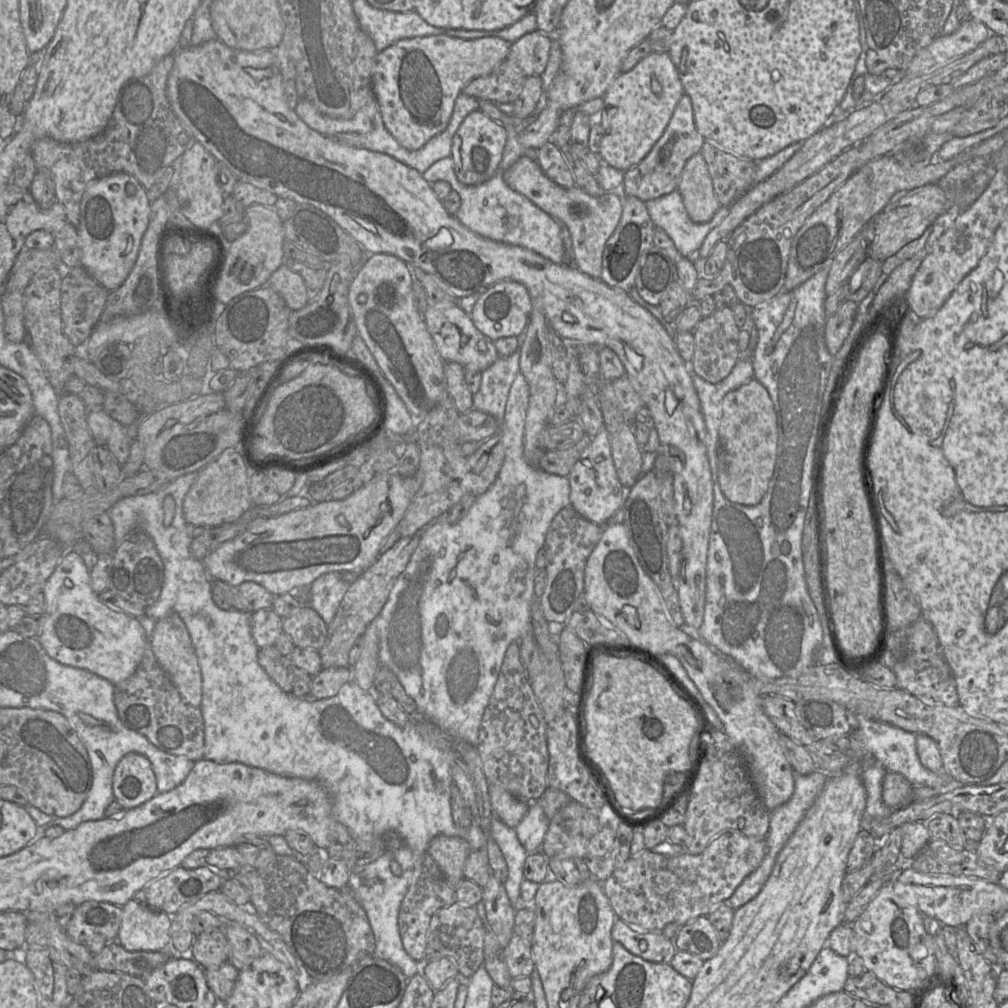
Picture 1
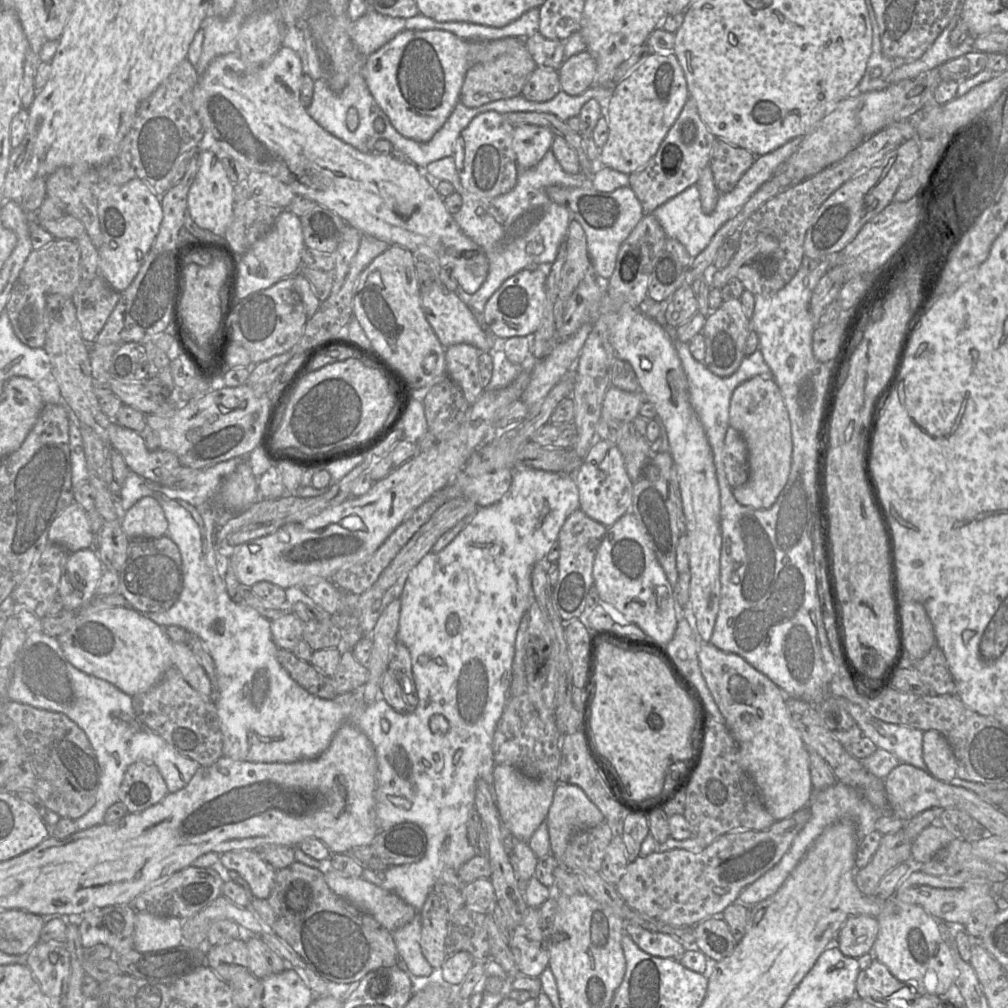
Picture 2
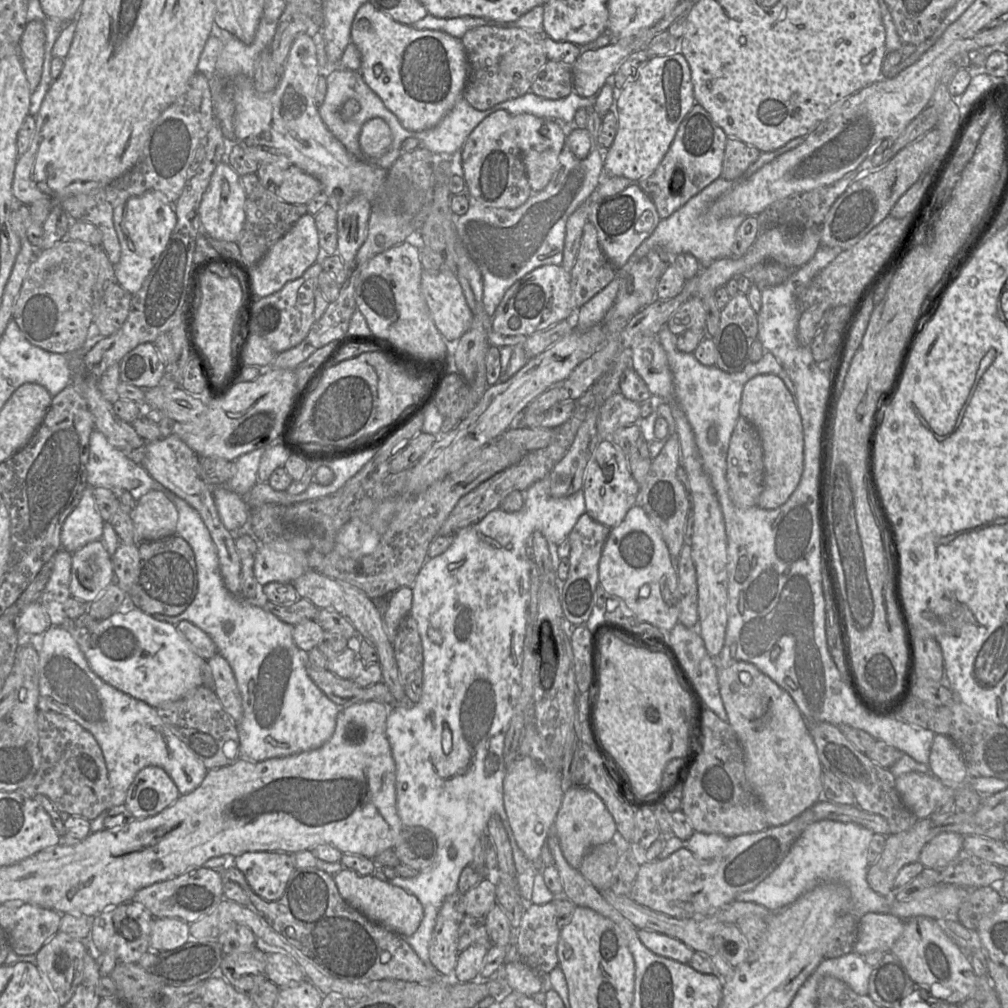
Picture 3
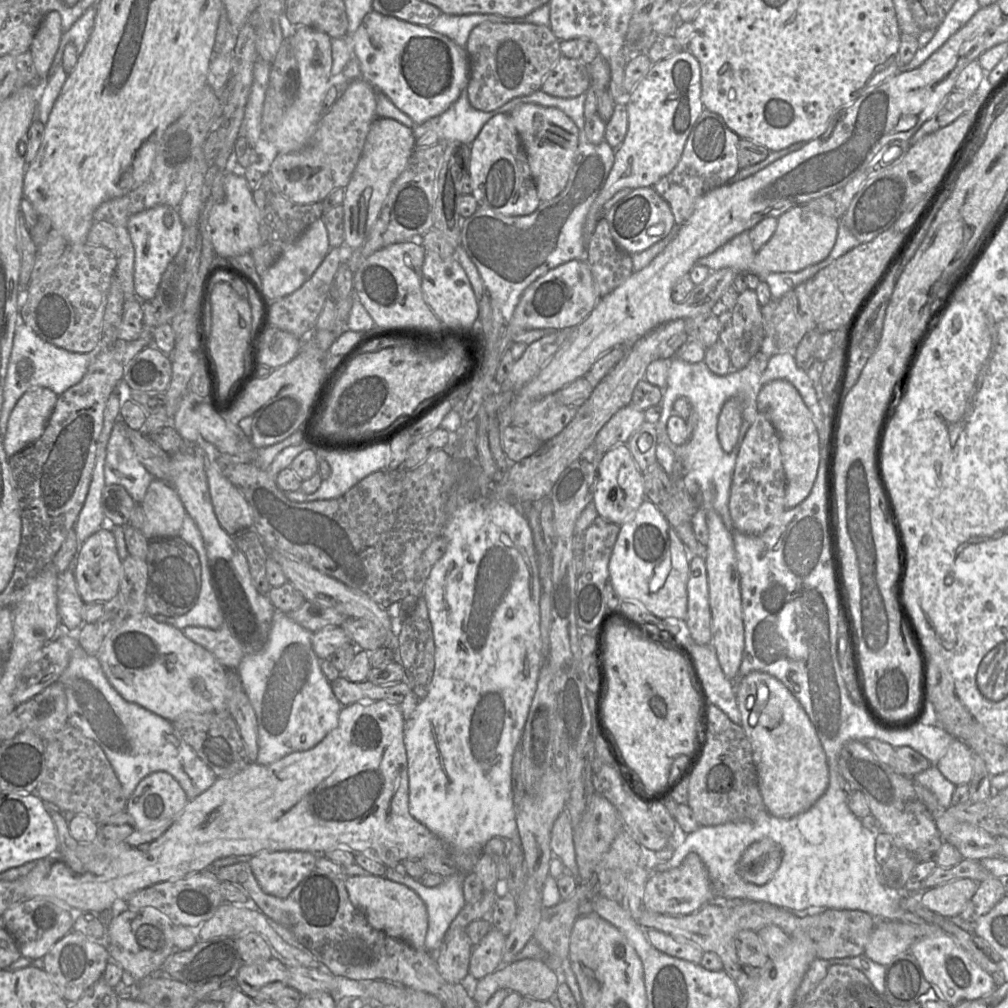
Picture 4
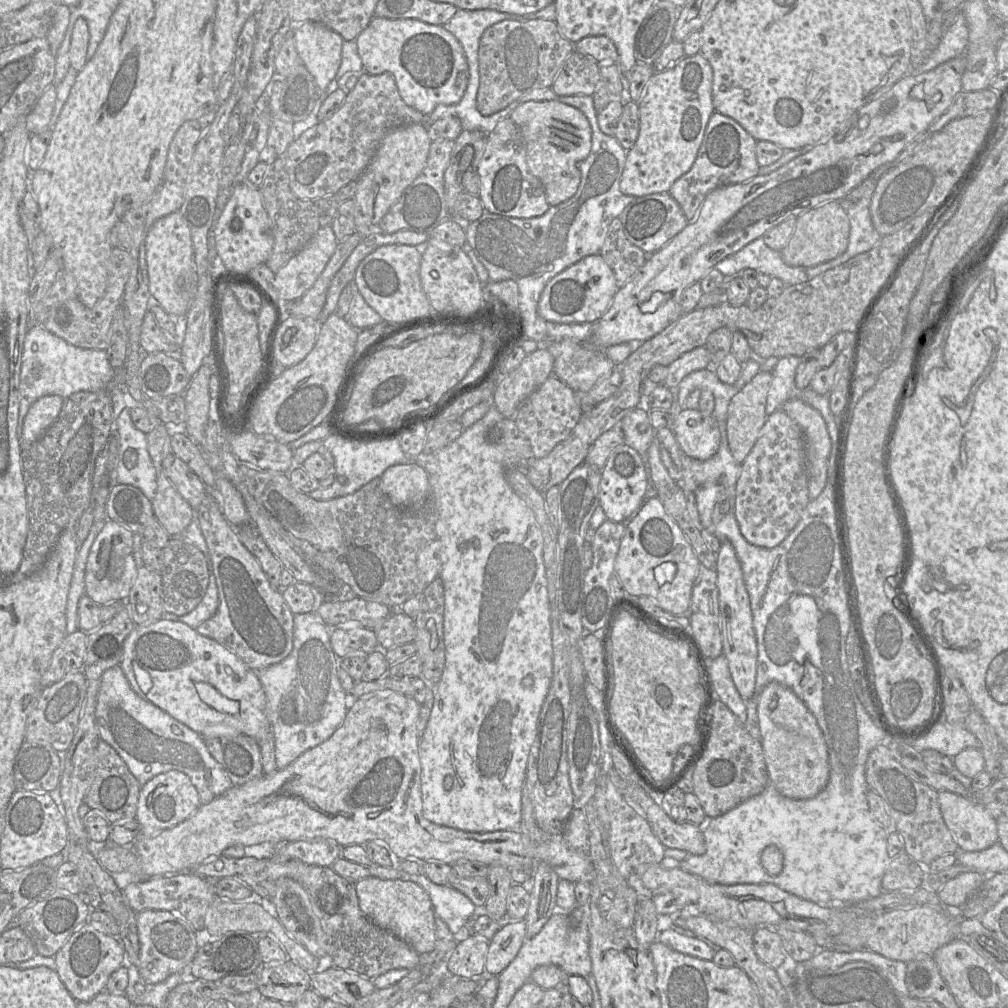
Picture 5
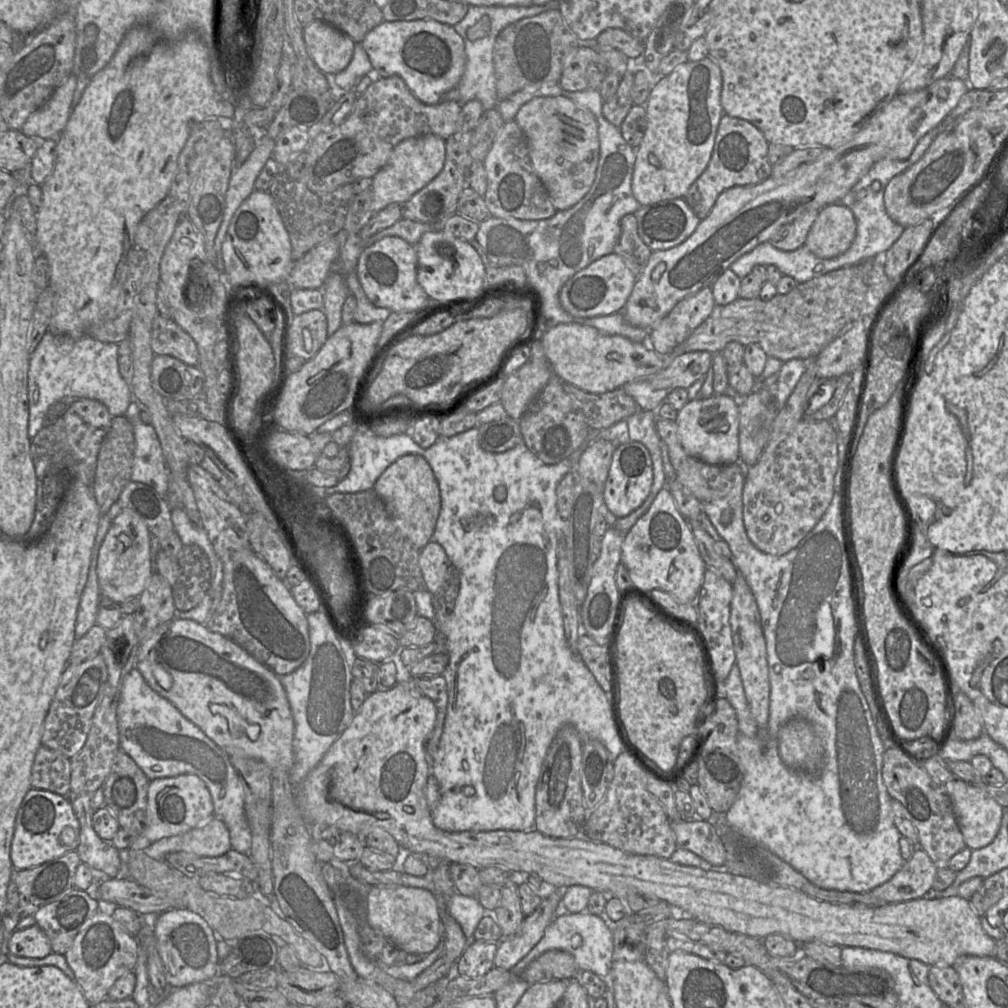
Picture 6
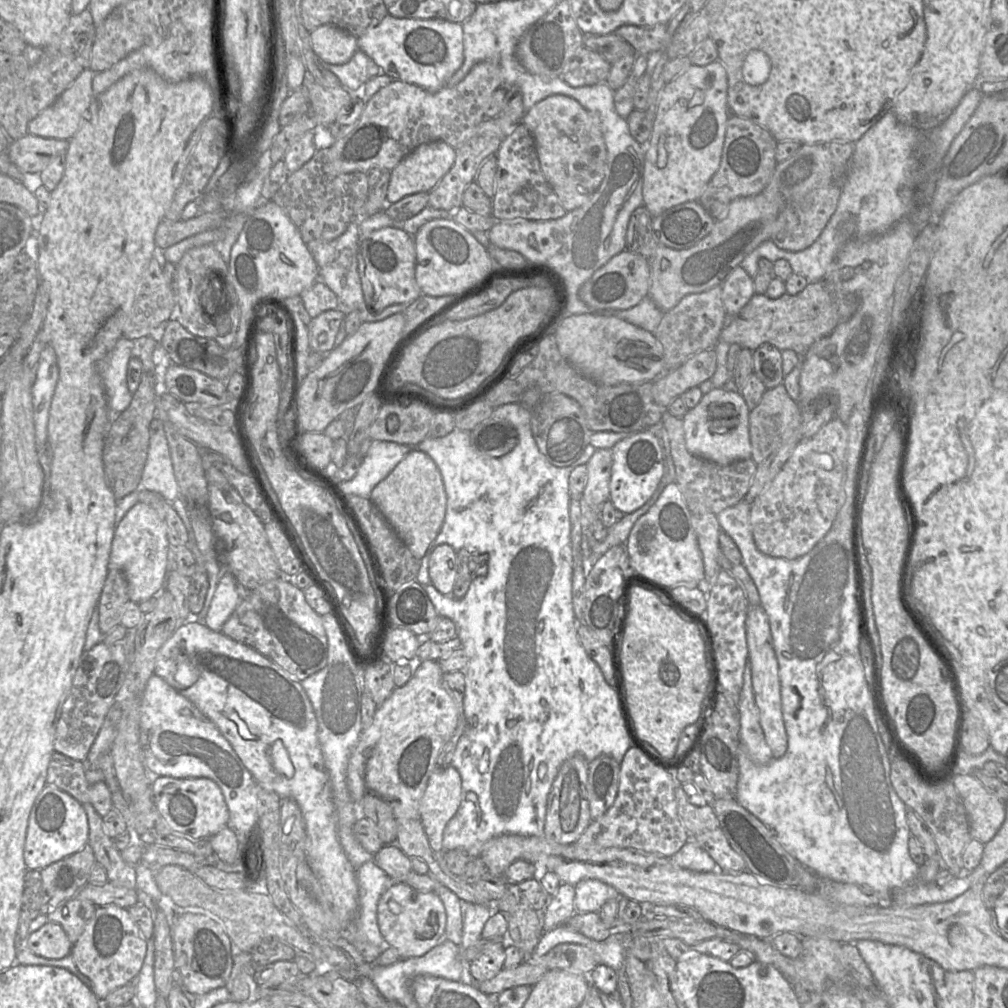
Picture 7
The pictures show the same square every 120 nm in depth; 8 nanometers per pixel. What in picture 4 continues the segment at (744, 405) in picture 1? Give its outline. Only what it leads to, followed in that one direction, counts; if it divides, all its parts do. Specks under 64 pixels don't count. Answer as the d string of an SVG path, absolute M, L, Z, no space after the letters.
M784 379L772 380L761 387L757 396L757 408L770 420L779 436L779 449L786 477L784 507L794 508L810 494L818 473L820 442L812 413L797 389Z

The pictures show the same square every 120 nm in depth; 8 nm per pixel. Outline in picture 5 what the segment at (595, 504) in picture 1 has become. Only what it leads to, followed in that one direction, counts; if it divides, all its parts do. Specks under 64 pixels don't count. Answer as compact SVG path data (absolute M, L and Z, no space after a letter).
M623 443L614 449L601 472L599 503L607 520L626 523L639 510L648 487L647 473L640 454Z

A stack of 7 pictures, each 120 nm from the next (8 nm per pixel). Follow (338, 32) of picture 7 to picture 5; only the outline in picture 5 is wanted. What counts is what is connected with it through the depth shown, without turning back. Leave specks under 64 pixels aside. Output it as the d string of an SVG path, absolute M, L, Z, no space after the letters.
M314 21L295 24L292 37L302 63L318 87L326 91L340 67L344 39L331 28Z

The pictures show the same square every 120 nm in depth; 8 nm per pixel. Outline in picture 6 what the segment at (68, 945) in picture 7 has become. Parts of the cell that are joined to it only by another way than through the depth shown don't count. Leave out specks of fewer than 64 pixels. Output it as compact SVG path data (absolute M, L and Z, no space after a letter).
M37 925L17 930L8 943L10 955L25 958L45 958L52 953L50 941Z

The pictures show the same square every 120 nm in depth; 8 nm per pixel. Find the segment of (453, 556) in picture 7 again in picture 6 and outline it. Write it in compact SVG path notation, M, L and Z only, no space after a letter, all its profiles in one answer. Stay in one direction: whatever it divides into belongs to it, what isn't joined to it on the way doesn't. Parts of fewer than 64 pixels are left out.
M430 541L420 550L418 563L423 587L431 594L437 593L450 565L445 550L440 544Z

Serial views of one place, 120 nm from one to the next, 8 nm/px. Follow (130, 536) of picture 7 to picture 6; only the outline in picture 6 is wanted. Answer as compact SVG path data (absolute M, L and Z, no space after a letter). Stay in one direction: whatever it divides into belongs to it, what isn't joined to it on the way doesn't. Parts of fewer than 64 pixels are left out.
M123 509L114 518L98 551L96 570L101 596L115 603L139 597L154 573L155 553L159 550L159 538L151 538L147 526L136 513Z

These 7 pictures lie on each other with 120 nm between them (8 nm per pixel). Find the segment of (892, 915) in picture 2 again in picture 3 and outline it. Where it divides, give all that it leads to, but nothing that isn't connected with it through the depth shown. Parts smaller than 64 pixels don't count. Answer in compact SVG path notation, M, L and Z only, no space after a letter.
M916 917L904 921L904 931L890 949L890 953L904 965L911 980L928 993L934 983L948 988L951 994L943 1001L944 1003L961 1004L972 998L977 976L969 958L943 932L938 922L928 917Z

